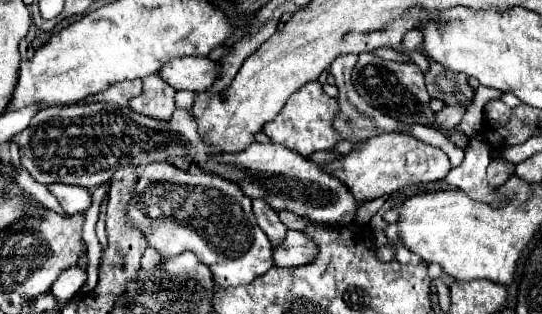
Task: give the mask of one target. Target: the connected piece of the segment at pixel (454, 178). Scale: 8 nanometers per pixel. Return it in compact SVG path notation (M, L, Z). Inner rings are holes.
M479 133L473 135L463 163L459 167L453 167L447 173L445 181L455 189L463 189L477 201L499 205L503 199L495 195L495 189L491 189L487 183L486 170L492 160L490 153L491 147L487 141Z

